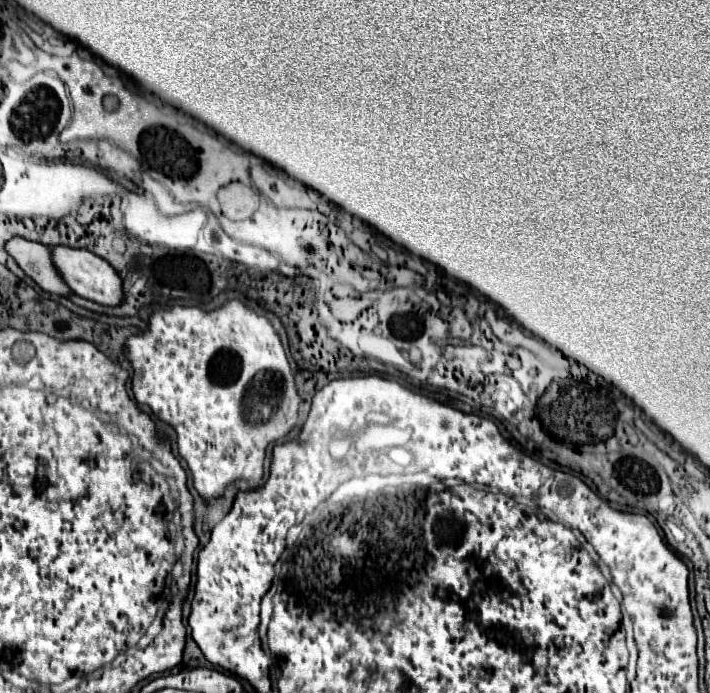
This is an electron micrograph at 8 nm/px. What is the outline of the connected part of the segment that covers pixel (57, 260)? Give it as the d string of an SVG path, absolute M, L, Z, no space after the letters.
M48 246L50 258L62 280L68 284L68 288L88 300L94 300L102 306L116 306L122 302L122 292L120 292L120 276L116 270L96 254L80 248L70 248L70 246Z

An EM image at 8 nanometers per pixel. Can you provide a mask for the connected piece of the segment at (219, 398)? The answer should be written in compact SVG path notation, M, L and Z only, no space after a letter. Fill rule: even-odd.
M238 298L226 300L224 306L208 312L198 306L172 306L152 312L148 328L142 334L126 338L124 356L132 366L132 392L136 402L148 404L162 422L174 428L178 452L186 460L194 488L204 502L222 498L228 484L238 480L260 482L268 444L282 440L298 424L300 396L280 334L266 316L248 308Z

